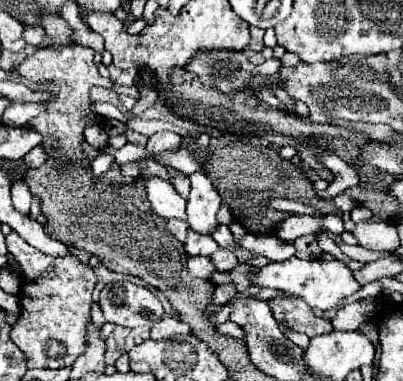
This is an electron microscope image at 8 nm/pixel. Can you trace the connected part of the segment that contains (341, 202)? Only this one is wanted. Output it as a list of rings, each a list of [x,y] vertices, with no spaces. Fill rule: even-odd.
[[[347,194],[335,196],[333,202],[335,202],[335,206],[337,206],[341,212],[351,212],[351,210],[357,206],[357,202],[355,202],[351,196],[347,196]]]

